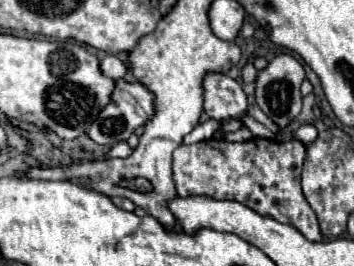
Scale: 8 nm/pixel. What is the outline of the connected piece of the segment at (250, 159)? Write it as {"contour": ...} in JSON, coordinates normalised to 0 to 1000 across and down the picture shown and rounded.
{"contour":[[[712,519],[701,534],[576,526],[571,541],[514,541],[492,564],[492,692],[503,737],[588,737],[610,752],[678,759],[734,812],[763,812],[797,842],[819,842],[859,880],[859,895],[898,910],[910,880],[898,827],[847,707],[847,647],[864,564],[842,526],[780,534]]]}

